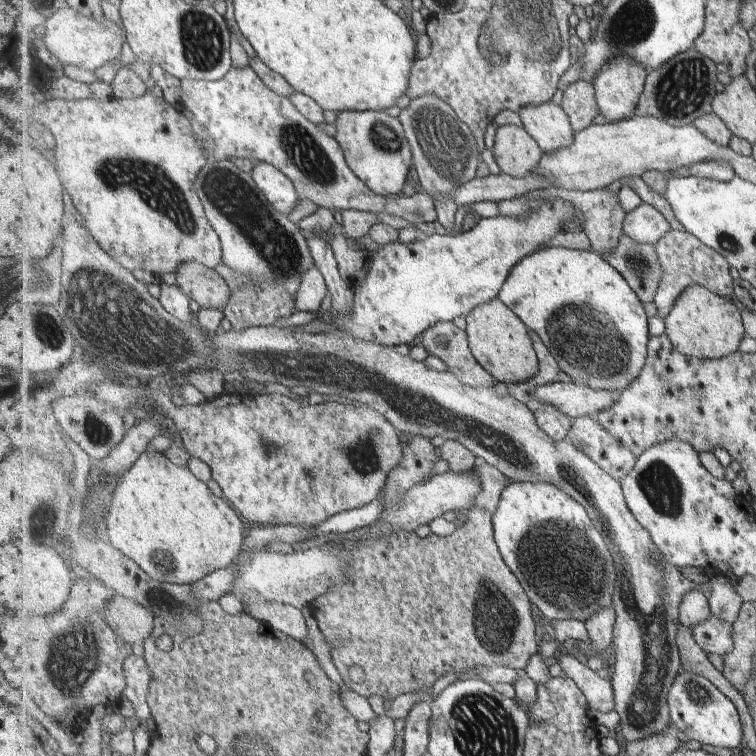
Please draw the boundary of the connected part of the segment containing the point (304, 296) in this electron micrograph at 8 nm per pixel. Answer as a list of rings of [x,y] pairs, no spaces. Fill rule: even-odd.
[[[313,266],[307,271],[305,278],[302,280],[302,286],[299,287],[298,294],[295,297],[295,306],[298,310],[307,312],[316,312],[318,314],[328,289],[324,274],[317,266]]]

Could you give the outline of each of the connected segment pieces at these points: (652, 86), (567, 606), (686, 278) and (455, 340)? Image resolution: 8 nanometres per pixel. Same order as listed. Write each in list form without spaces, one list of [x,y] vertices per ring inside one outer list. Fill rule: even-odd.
[[[693,46],[648,73],[635,116],[657,117],[676,127],[693,125],[698,118],[714,111],[712,102],[717,93],[717,63]]]
[[[546,482],[511,483],[493,515],[494,537],[507,566],[518,576],[532,603],[543,613],[547,623],[577,619],[586,622],[596,612],[614,602],[618,572],[609,546],[602,533],[595,528],[588,510],[557,485]]]
[[[671,230],[655,245],[664,266],[662,283],[659,285],[655,300],[658,308],[658,313],[656,314],[658,318],[665,320],[667,315],[673,310],[676,300],[691,285],[706,285],[722,297],[729,296],[729,294],[735,292],[731,272],[732,266],[729,261],[714,248],[707,246],[693,233]]]
[[[442,321],[423,331],[421,344],[429,356],[440,358],[448,366],[448,371],[453,373],[465,385],[494,388],[497,383],[496,378],[486,368],[483,368],[483,365],[475,358],[467,331],[459,328],[455,322]]]

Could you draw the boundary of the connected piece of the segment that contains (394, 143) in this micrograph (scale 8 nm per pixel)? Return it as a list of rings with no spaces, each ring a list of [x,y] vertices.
[[[339,111],[334,123],[337,127],[337,136],[334,137],[340,142],[351,170],[377,194],[388,198],[391,194],[399,194],[407,184],[411,166],[414,166],[414,152],[399,116],[389,116],[384,111]]]

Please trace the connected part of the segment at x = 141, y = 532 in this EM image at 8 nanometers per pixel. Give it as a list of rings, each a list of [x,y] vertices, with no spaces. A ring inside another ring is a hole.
[[[147,448],[143,451],[143,454],[135,461],[135,464],[122,476],[119,484],[115,487],[105,517],[105,524],[107,524],[106,539],[108,539],[115,548],[123,552],[123,554],[132,558],[151,578],[154,578],[156,581],[161,581],[162,583],[193,583],[197,582],[197,580],[201,580],[201,578],[205,578],[207,574],[211,574],[211,572],[215,572],[215,570],[221,570],[221,568],[231,566],[231,564],[241,556],[243,543],[246,540],[246,537],[243,536],[243,522],[241,522],[237,511],[233,510],[231,504],[225,498],[214,496],[213,492],[209,490],[207,483],[197,478],[188,466],[182,467],[173,464],[164,453],[157,453],[152,448]]]

